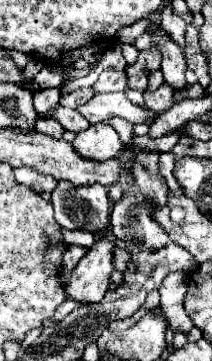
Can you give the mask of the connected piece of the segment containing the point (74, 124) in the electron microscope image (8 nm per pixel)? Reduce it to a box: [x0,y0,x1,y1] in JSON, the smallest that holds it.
[51,106,91,132]

